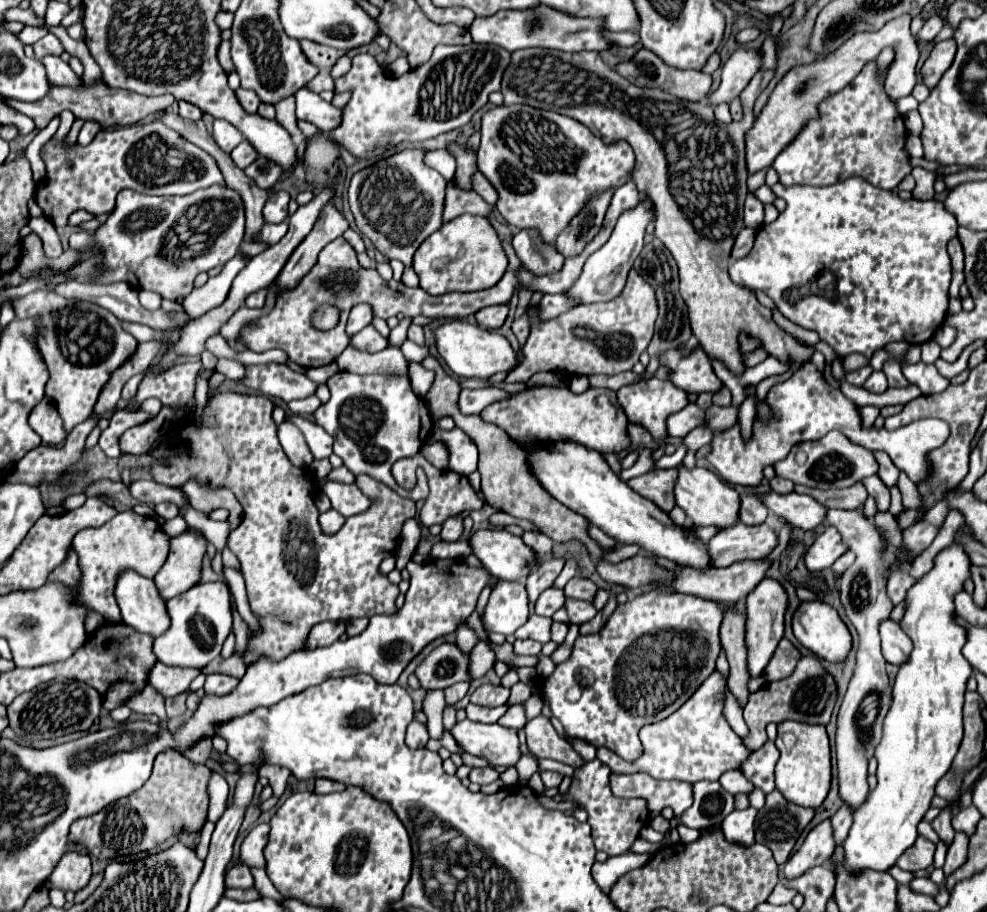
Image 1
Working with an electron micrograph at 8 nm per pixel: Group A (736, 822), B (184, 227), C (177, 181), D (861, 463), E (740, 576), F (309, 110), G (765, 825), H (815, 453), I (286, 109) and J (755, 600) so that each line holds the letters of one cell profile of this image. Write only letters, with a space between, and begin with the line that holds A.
A
B
C
D H
E
F
G
I
J

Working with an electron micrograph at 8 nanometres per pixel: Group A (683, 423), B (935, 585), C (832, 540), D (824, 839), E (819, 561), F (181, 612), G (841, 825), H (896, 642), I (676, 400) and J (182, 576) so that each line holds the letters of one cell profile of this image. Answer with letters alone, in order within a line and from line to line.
A
B
C E
D
F
G
H
I
J

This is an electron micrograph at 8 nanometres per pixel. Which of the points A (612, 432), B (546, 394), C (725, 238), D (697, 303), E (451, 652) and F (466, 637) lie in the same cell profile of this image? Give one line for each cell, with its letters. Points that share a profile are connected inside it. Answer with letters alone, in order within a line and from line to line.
A B
C D
E
F

